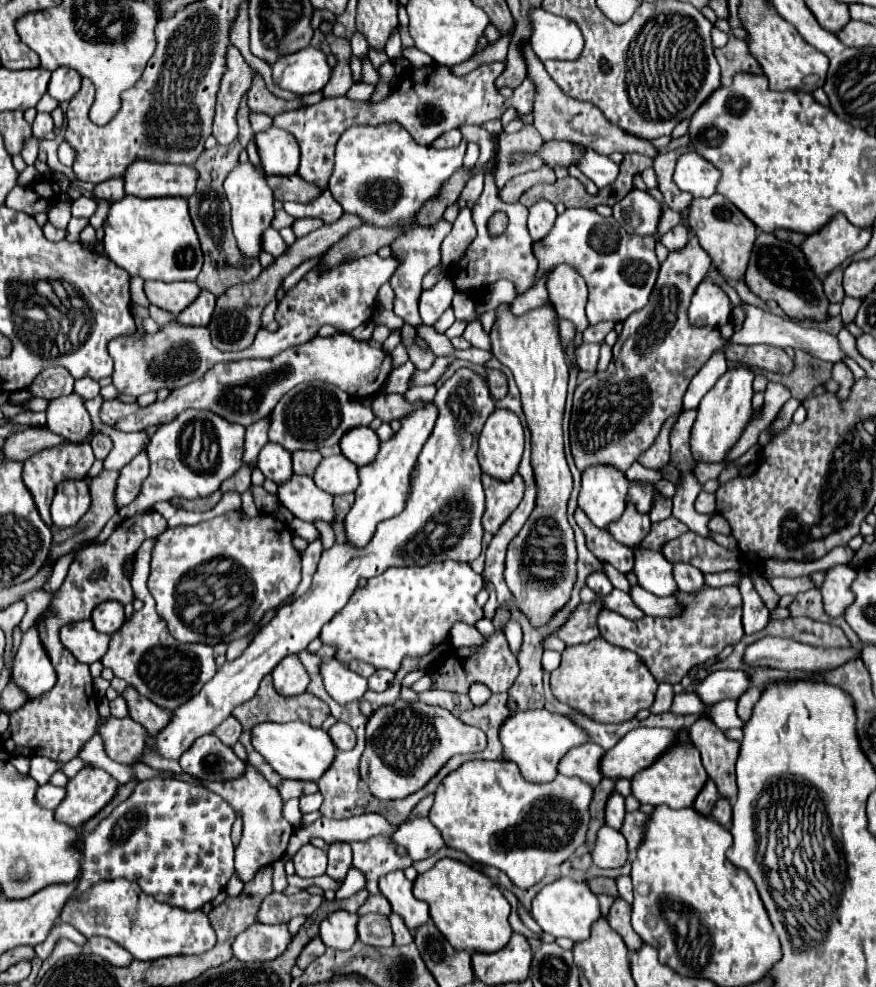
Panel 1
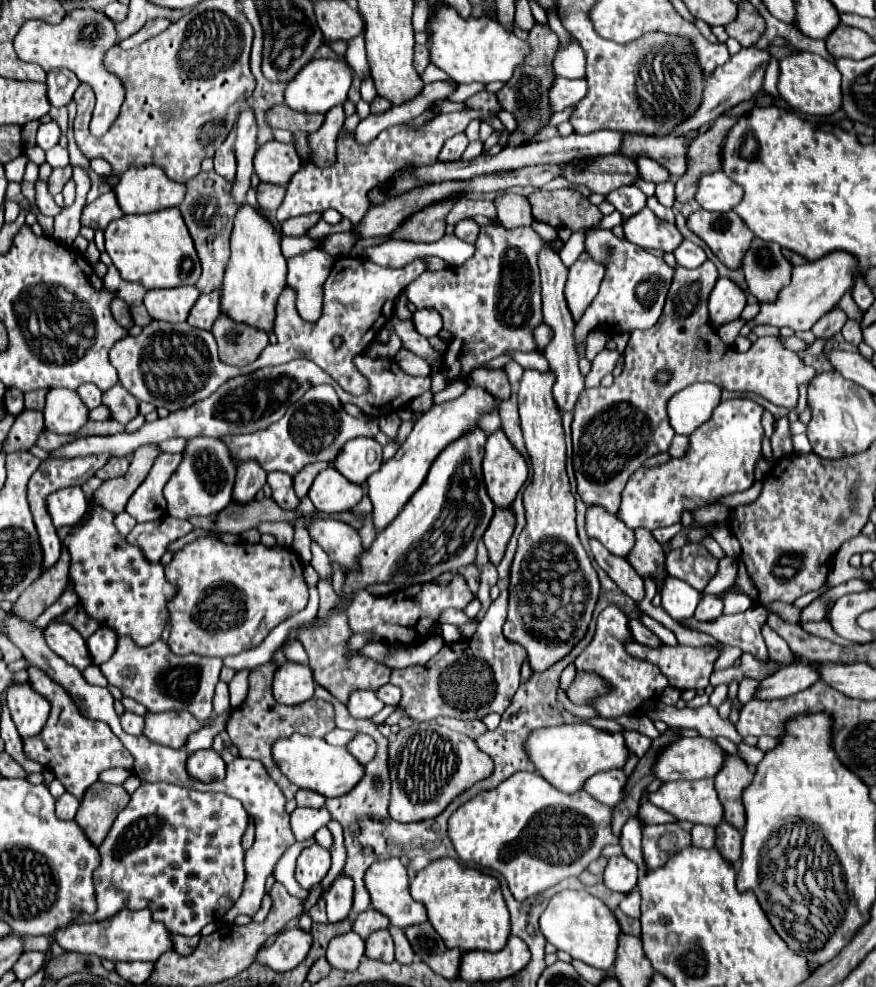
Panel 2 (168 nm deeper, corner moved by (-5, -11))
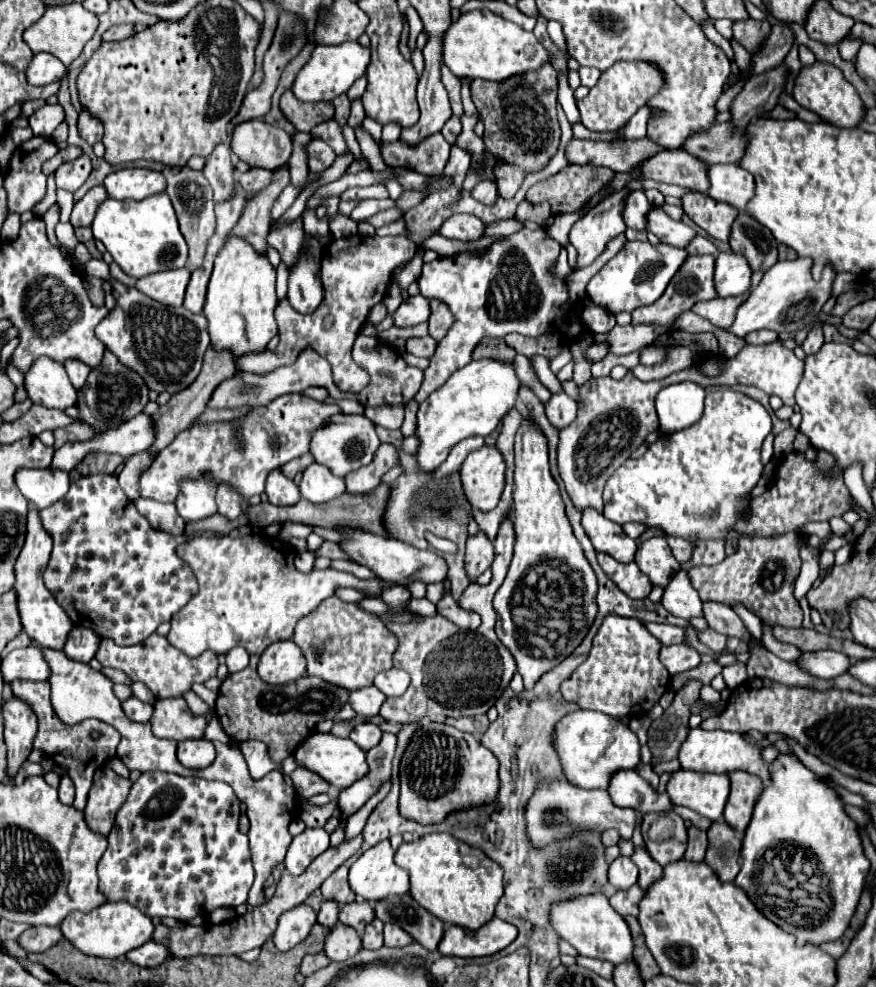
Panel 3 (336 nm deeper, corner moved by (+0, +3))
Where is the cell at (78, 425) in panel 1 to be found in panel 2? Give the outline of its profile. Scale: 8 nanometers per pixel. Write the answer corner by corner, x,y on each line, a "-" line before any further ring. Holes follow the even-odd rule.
49,389
45,397
45,429
53,433
73,433
87,423
89,409
81,403
77,391
71,389

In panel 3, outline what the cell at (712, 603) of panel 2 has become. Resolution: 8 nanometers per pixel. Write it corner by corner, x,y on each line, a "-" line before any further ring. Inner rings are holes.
704,601
704,619
708,621
710,629
714,629
722,635
740,637
742,641
746,641
746,637
748,637
744,623
728,605
720,605
718,601

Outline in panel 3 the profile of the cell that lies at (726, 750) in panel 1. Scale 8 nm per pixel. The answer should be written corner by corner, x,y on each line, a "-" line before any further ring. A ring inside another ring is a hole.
732,771
728,773
728,777
730,777
730,795
724,809
724,821
728,821
728,825
742,837
752,817
756,797
760,795
762,781
760,777
744,771

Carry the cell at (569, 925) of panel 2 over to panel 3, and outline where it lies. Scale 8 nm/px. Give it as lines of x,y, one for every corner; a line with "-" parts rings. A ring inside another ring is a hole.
592,893
584,897
572,897
564,901
554,901
550,905
550,925
552,929
566,939
580,955
606,959
610,963
622,963
632,959
632,937
626,921
612,909
604,893

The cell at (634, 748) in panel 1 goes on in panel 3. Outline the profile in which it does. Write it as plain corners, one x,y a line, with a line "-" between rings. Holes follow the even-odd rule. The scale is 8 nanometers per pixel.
702,727
690,729
688,737
684,739
684,745
680,745
678,761
682,769
692,769
692,771
710,771
710,773
728,773
728,771
748,771
756,773
762,777
764,783
768,783
768,763
762,761
760,757
760,747
748,745
740,733
730,733
722,729
706,731

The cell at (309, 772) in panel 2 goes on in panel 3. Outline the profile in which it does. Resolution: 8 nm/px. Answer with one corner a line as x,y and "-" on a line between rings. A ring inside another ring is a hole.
312,733
312,737
306,737
296,753
294,759
300,767
306,767
314,773
318,773
320,777
324,777
330,785
338,787
338,789
346,789
350,787
354,781
362,779
368,773
368,765
366,765
366,753
354,745
352,739
340,739
332,733

